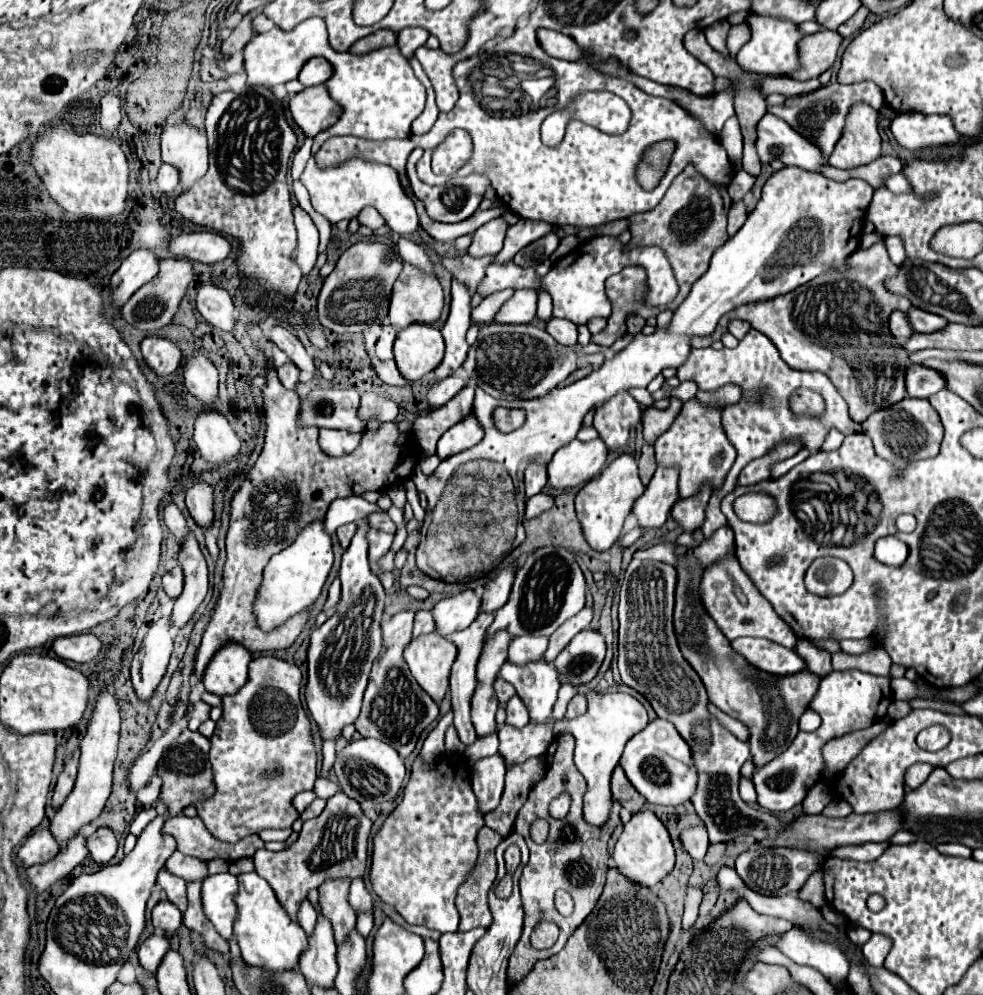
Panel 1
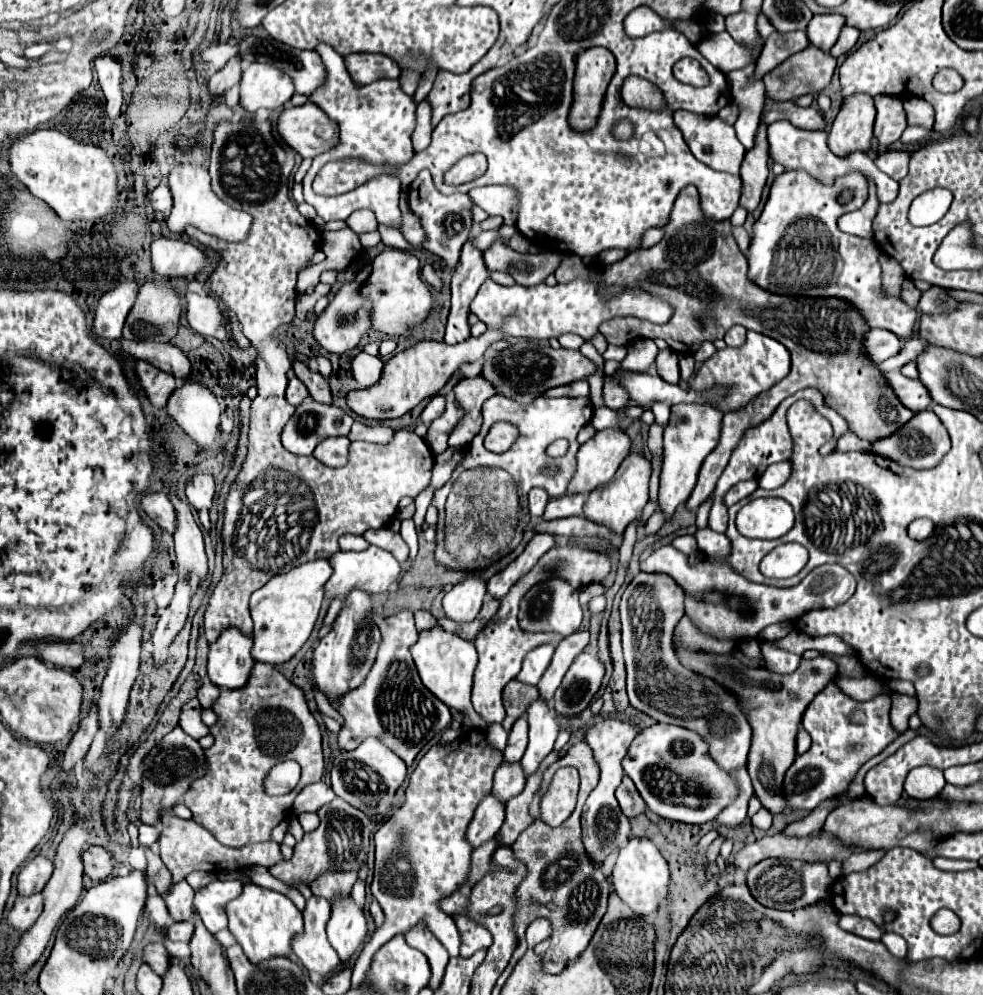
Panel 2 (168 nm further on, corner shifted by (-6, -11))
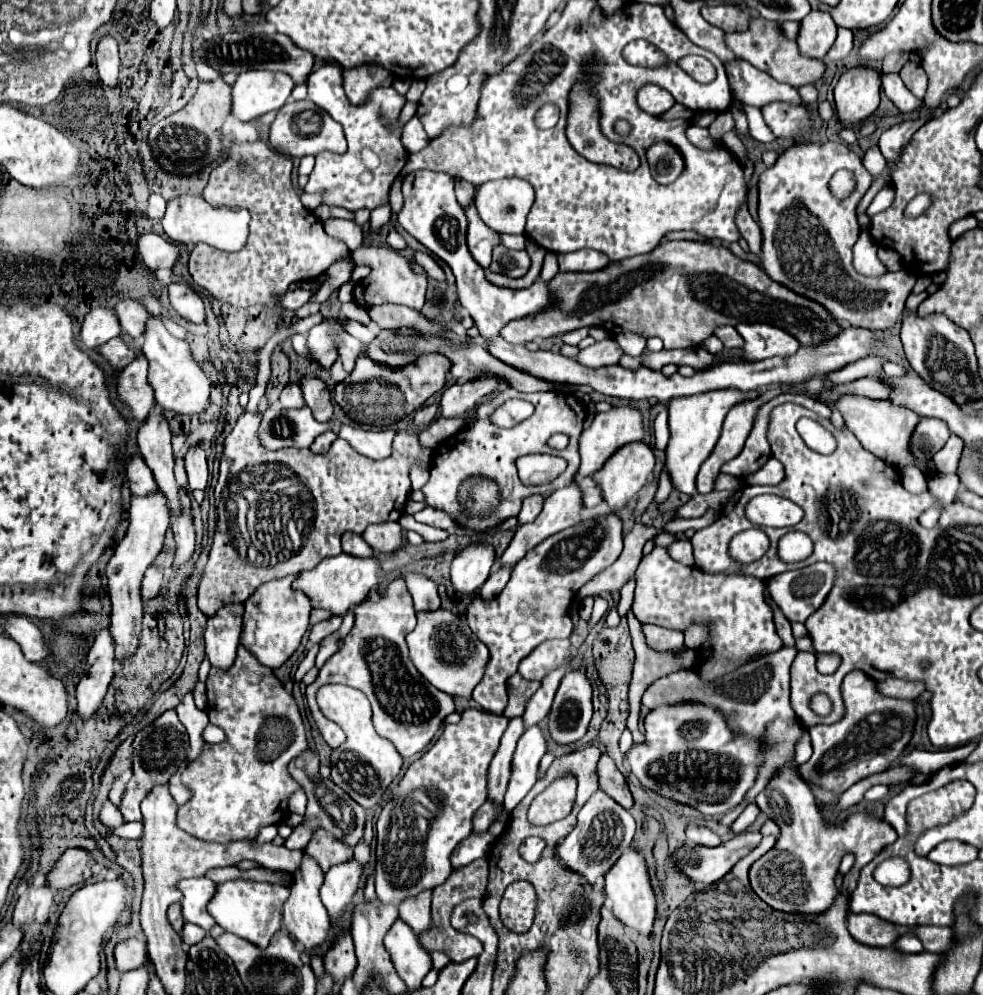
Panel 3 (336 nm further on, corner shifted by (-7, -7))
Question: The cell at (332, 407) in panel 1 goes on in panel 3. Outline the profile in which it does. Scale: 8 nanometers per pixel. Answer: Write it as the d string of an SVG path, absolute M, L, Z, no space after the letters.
M308 407L302 409L266 409L258 429L258 439L268 451L286 447L310 447L312 441L332 429L332 423L318 423Z

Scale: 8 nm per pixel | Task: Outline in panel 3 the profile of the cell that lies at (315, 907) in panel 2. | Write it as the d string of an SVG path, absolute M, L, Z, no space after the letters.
M306 851L302 855L302 867L298 867L298 871L292 873L292 883L290 883L290 897L284 903L284 925L290 931L290 935L294 939L298 939L308 953L312 953L316 947L320 947L330 933L330 917L326 907L320 901L320 885L324 881L324 873L320 869L320 865L316 863L316 859L312 859Z

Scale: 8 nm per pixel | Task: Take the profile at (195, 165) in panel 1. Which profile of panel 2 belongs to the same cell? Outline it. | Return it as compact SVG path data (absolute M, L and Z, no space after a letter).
M179 163L169 173L169 187L173 193L173 209L167 217L167 225L171 231L183 231L187 225L195 225L201 231L209 235L217 235L225 241L243 241L247 237L247 231L251 227L251 215L245 211L237 211L217 199L213 195L211 183L209 183L209 171L203 165L189 165Z

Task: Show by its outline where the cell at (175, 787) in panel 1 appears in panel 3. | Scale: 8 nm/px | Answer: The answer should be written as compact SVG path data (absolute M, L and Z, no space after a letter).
M168 709L162 715L158 715L148 727L140 729L134 737L132 749L134 749L134 755L132 755L134 773L128 781L128 789L126 789L118 809L124 817L124 821L142 821L140 801L150 793L150 789L156 783L168 783L168 779L176 771L178 763L182 763L186 759L186 753L188 753L188 735L186 735L186 729L176 715L176 711Z

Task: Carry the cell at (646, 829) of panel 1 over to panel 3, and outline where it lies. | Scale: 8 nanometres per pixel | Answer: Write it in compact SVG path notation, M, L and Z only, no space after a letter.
M628 847L622 857L616 861L616 865L606 873L606 885L604 885L604 895L612 901L612 913L616 915L616 919L640 933L640 935L648 935L652 931L652 923L654 923L654 915L656 915L656 897L650 885L650 875L646 869L646 861L644 857L634 851L632 847Z

